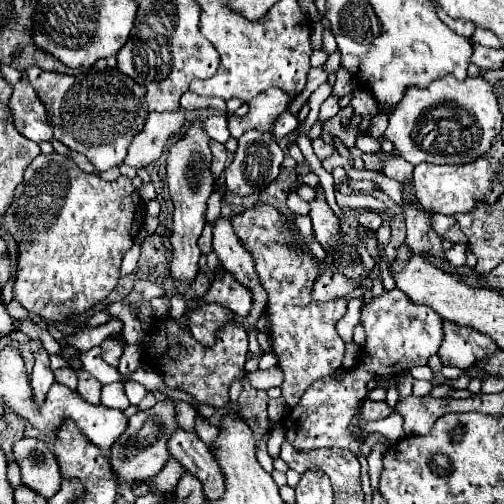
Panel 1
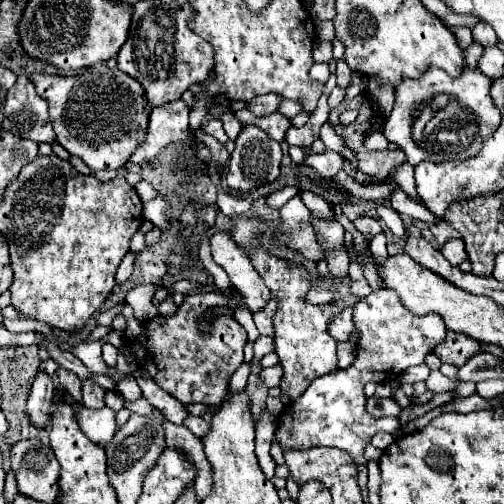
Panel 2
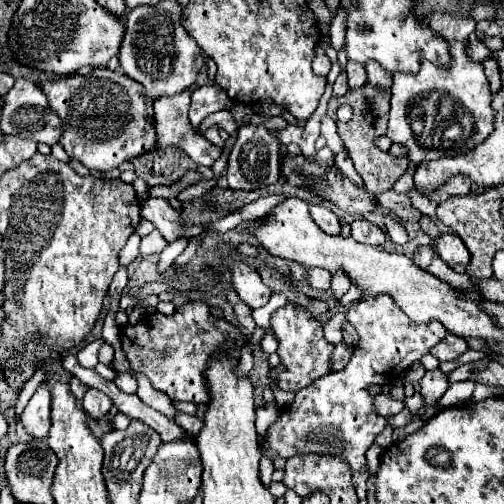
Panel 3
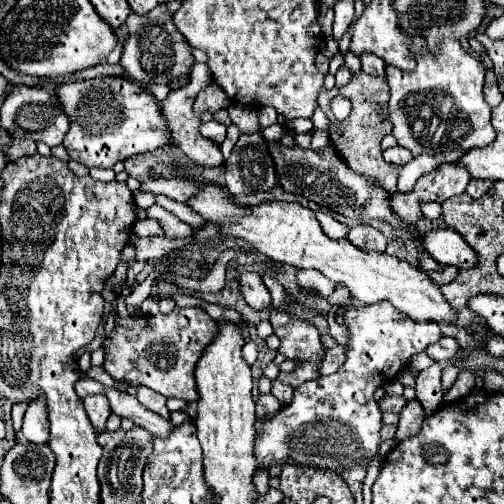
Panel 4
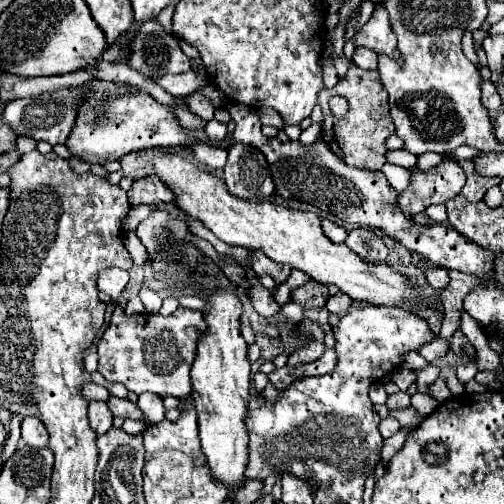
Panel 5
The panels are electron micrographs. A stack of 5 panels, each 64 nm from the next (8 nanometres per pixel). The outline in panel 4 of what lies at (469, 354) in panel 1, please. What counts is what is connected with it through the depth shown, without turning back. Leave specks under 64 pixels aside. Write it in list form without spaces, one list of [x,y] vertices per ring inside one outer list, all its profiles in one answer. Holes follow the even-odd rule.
[[[444,336],[442,340],[438,340],[436,344],[432,344],[432,346],[426,348],[426,354],[430,358],[434,358],[436,362],[446,362],[446,360],[454,358],[458,352],[460,352],[458,340],[456,338],[450,338],[450,336]]]

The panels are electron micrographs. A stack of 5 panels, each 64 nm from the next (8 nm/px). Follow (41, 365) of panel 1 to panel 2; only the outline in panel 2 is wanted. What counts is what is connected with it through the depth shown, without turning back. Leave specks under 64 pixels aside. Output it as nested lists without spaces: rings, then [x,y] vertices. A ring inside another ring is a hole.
[[[36,372],[30,398],[26,404],[26,416],[30,418],[30,424],[36,428],[46,428],[48,424],[48,414],[52,408],[52,398],[54,398],[54,380],[46,372]]]

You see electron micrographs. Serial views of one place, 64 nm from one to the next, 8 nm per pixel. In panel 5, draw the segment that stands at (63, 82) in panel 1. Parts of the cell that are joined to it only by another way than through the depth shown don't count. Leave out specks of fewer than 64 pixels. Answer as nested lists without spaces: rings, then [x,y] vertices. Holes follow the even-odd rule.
[[[94,80],[86,92],[86,96],[82,98],[82,102],[78,104],[76,110],[76,124],[66,140],[66,148],[70,150],[72,156],[88,162],[88,164],[106,164],[112,160],[120,160],[122,156],[130,154],[130,152],[138,152],[138,150],[146,150],[146,148],[174,148],[174,146],[186,146],[192,144],[196,140],[208,142],[208,144],[216,144],[210,142],[202,130],[196,132],[184,132],[184,128],[178,126],[178,120],[174,118],[170,106],[162,106],[160,102],[156,102],[148,92],[142,92],[134,86],[128,84],[116,84],[116,82],[106,82],[106,80]]]

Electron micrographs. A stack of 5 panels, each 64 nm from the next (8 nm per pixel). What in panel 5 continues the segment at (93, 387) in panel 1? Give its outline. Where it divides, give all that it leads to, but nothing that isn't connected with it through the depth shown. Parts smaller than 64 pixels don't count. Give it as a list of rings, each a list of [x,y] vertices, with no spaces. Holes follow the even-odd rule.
[[[92,400],[88,404],[88,418],[90,418],[90,426],[96,434],[104,434],[112,428],[112,412],[106,402]]]

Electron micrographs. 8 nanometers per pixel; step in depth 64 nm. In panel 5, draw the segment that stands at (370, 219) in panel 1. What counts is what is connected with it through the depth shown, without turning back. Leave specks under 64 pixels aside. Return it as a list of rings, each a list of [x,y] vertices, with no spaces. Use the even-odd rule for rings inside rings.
[[[356,228],[348,233],[346,245],[360,258],[368,262],[384,262],[386,260],[386,244],[380,236],[376,236],[370,228]]]

